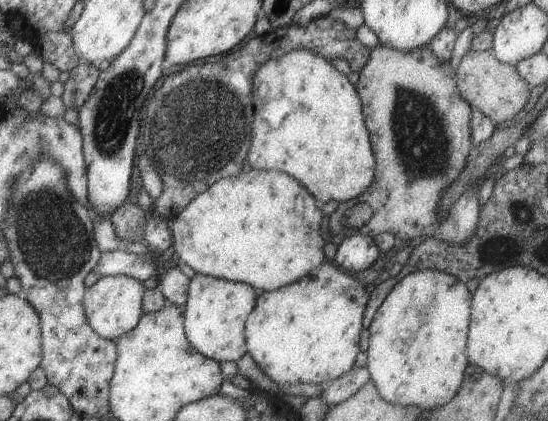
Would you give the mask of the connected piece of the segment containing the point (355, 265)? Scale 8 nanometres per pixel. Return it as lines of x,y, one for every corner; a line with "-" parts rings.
352,235
336,247
333,260
344,271
356,273
370,267
380,254
372,238

